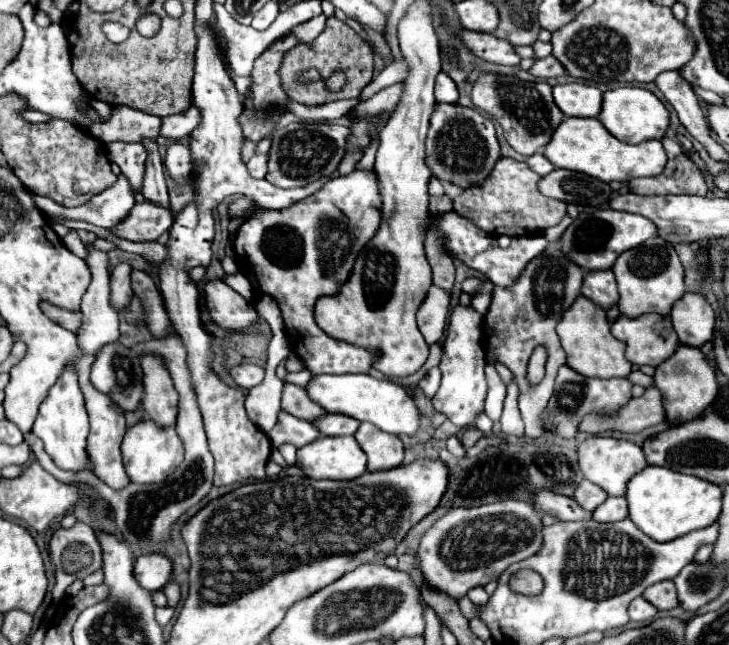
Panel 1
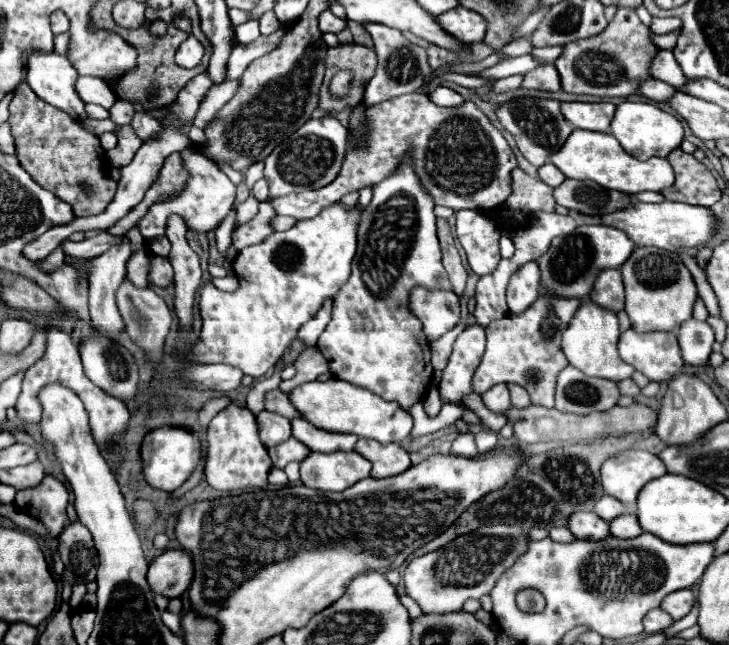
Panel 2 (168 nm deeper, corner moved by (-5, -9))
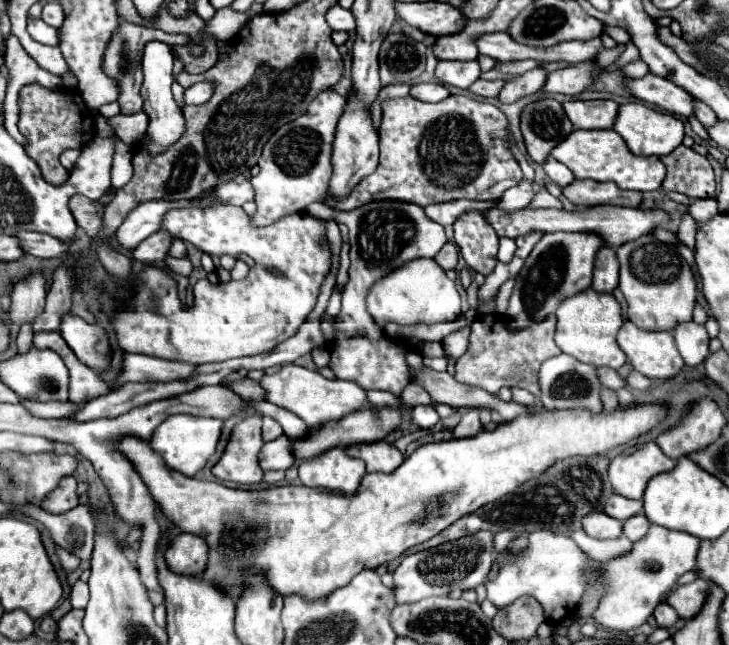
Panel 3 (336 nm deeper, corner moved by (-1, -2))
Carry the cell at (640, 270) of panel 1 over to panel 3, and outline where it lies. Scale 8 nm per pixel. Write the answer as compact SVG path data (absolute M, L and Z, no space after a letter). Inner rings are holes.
M644 235L636 241L624 243L616 249L620 261L620 291L628 301L628 319L644 331L672 331L678 323L692 319L692 309L696 303L696 281L684 257L674 245L666 245L652 235Z

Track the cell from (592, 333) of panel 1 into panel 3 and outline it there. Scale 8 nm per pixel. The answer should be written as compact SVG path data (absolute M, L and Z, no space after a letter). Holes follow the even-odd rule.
M586 289L560 303L560 307L556 309L556 317L556 345L562 349L562 353L568 353L578 361L590 363L594 367L620 369L626 363L626 355L618 349L616 343L616 333L622 327L622 311L614 295Z

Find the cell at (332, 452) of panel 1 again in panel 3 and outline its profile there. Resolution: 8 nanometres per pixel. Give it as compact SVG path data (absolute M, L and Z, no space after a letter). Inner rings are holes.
M334 447L298 465L298 477L306 487L354 493L366 473L364 461L348 457L342 447Z

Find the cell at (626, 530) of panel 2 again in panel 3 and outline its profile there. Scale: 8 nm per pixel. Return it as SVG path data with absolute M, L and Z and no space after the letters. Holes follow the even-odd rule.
M638 513L638 515L634 515L634 517L630 517L630 519L624 521L622 533L624 533L630 541L638 541L640 537L646 535L648 527L650 527L650 521L648 521L642 513Z

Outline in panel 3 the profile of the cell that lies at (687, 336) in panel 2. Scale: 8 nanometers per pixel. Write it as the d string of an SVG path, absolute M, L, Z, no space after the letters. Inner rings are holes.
M694 321L680 323L674 329L674 339L676 339L676 347L686 365L694 367L710 355L710 351L708 351L710 337L708 337L704 325L698 325Z

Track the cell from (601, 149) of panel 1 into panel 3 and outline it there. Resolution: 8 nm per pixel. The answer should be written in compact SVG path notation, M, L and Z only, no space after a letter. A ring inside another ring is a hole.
M574 129L568 139L564 139L556 149L552 149L552 157L564 163L576 179L596 179L596 181L612 181L620 189L634 189L634 191L654 191L660 189L666 169L658 157L638 157L628 151L622 137L612 131L584 131Z

